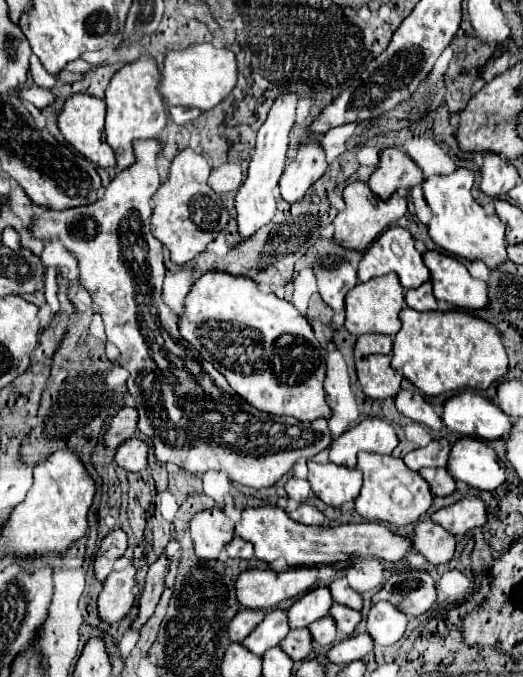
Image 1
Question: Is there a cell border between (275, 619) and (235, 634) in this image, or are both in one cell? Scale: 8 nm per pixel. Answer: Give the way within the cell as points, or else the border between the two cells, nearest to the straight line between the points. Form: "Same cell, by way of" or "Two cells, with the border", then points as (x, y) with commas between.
Two cells, with the border (241, 643), (256, 629), (256, 626), (260, 625), (260, 622), (264, 621), (264, 618), (266, 617), (266, 612)

